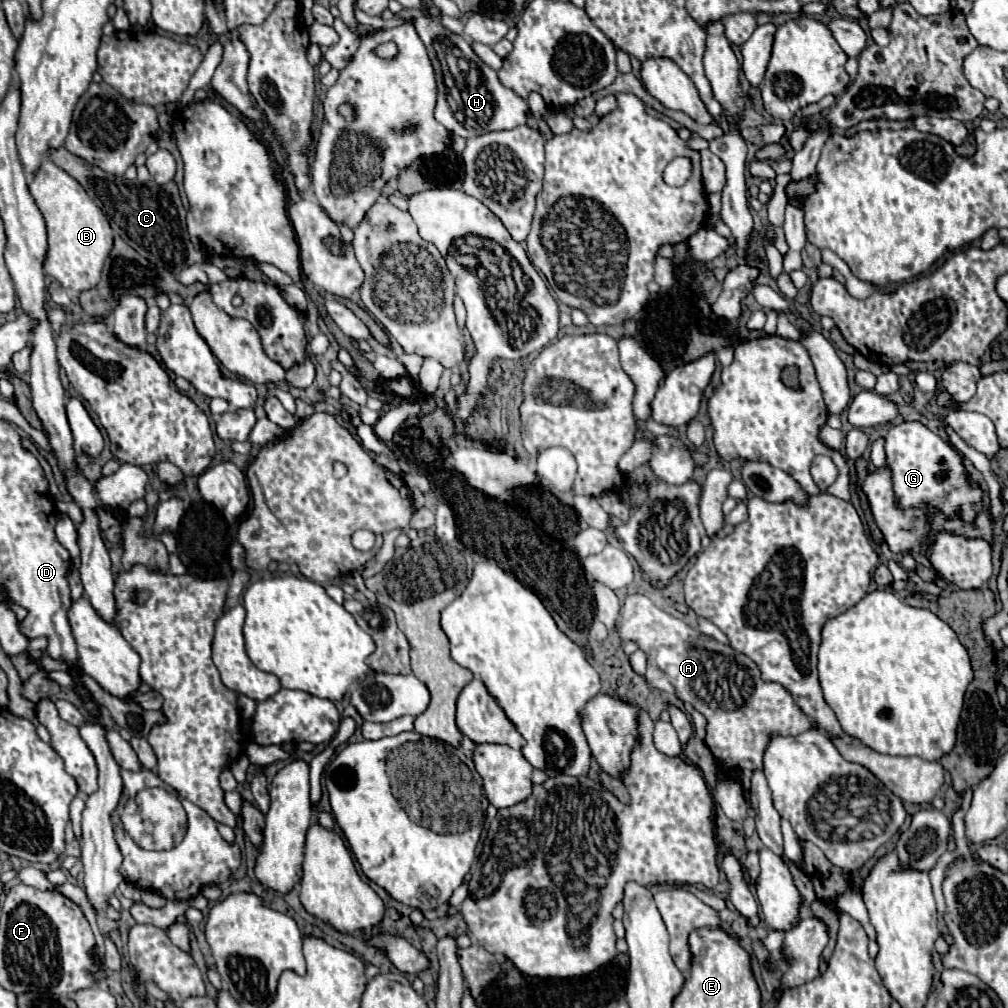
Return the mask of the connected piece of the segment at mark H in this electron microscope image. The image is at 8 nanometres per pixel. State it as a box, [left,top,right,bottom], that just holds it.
[355,10,529,138]

